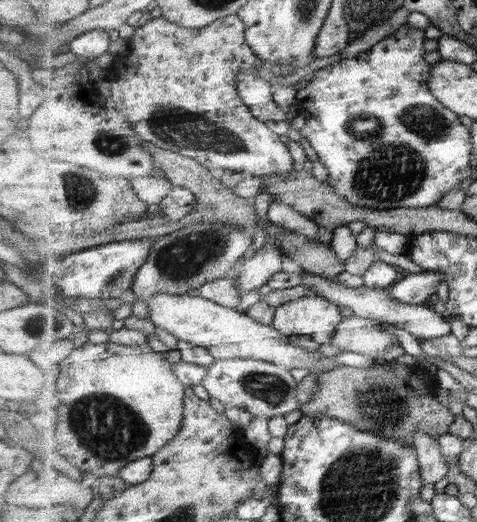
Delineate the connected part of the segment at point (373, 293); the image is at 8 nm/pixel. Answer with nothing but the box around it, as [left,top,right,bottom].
[303,272,451,341]

